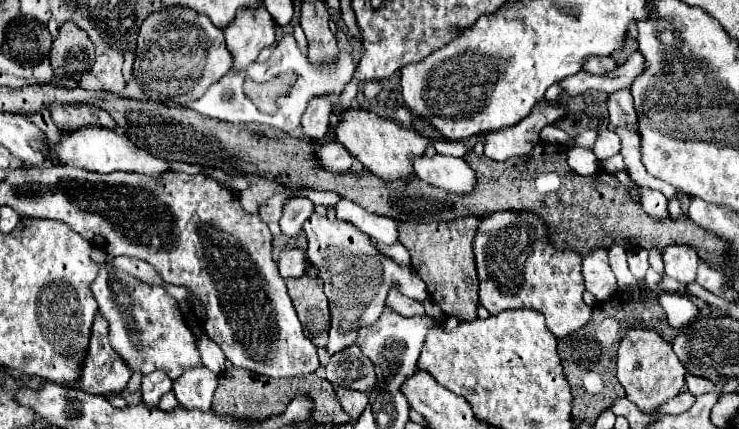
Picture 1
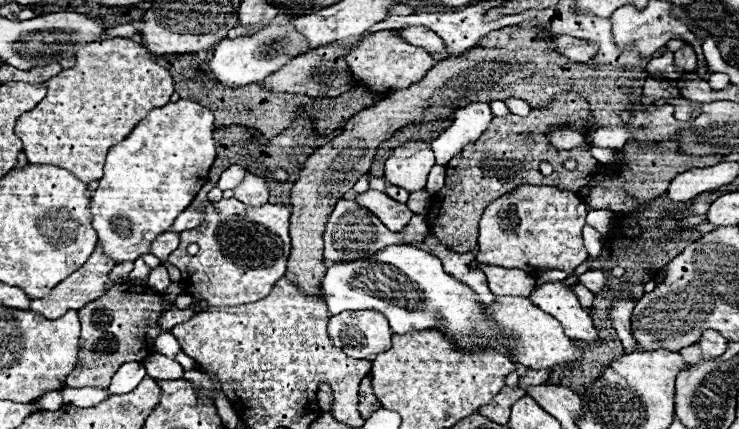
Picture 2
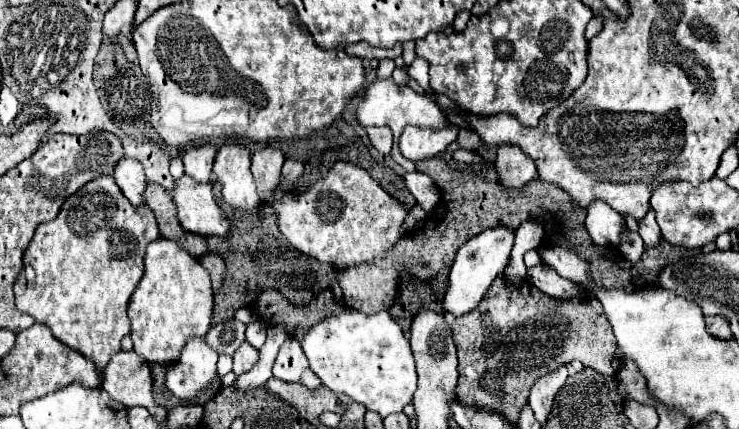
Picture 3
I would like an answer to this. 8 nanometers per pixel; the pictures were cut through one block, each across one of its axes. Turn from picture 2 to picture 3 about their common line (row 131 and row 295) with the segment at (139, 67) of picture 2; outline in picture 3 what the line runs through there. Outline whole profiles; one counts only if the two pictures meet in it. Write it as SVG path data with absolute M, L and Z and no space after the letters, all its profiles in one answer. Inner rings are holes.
M112 176L94 178L66 198L56 220L36 228L36 234L24 252L24 270L14 284L16 308L30 314L36 322L48 324L56 340L92 360L102 374L112 356L122 350L122 338L130 334L128 302L144 276L146 246L158 238L160 230L156 216L146 204L138 208L132 206L124 194L120 194Z

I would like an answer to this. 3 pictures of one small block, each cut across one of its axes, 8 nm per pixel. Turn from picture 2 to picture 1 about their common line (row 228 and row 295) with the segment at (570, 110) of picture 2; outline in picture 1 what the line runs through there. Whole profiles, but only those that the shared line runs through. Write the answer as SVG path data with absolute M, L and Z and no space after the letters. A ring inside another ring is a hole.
M464 216L452 222L404 222L398 226L398 242L404 244L412 256L412 268L428 286L430 298L442 308L446 316L456 316L460 322L472 322L478 308L478 276L472 254L472 240L480 218Z

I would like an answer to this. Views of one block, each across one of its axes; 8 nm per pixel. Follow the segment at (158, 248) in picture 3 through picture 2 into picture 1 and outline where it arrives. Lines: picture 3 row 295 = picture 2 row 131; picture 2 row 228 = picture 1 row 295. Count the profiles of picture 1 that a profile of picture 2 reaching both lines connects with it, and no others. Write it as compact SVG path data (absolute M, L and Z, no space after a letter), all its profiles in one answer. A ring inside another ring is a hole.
M94 250L90 258L100 266L96 280L92 282L92 292L96 296L100 312L110 324L112 348L124 358L130 368L140 368L142 374L162 370L172 380L176 380L186 368L202 366L196 338L176 308L176 300L168 296L162 286L144 284L128 272L116 270L106 260L106 252Z

